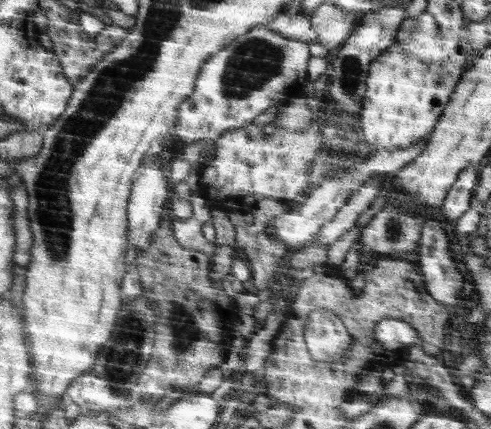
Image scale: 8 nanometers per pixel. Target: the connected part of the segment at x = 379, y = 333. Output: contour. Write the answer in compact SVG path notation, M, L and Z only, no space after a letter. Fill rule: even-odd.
M388 317L374 328L376 340L380 340L385 351L408 347L413 343L421 343L417 331L405 321L396 317Z

